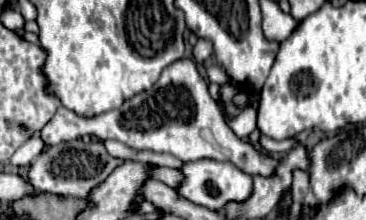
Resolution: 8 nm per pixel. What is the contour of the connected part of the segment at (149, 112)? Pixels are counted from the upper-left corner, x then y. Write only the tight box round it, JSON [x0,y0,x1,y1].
[40,57,276,177]

